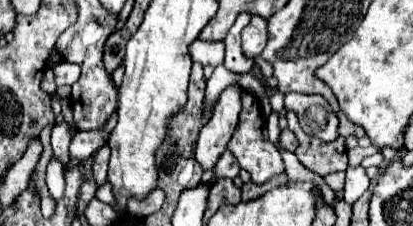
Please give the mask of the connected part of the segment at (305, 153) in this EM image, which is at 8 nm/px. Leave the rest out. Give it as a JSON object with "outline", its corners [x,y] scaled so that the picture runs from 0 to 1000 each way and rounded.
{"outline":[[[692,509],[697,571],[722,615],[722,659],[712,668],[722,712],[770,774],[799,774],[809,757],[838,757],[843,695],[833,650],[833,606],[818,606],[809,633],[780,633],[780,615],[760,615],[722,562],[717,509]]]}

